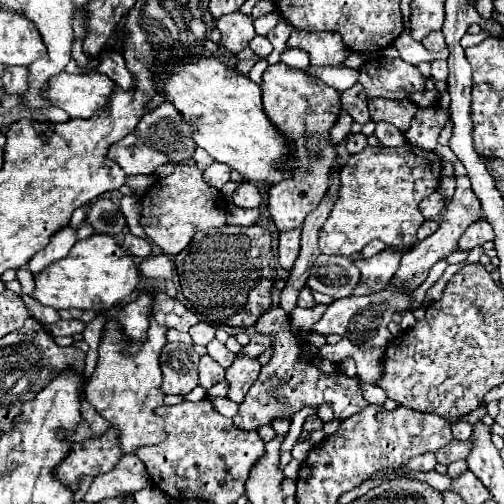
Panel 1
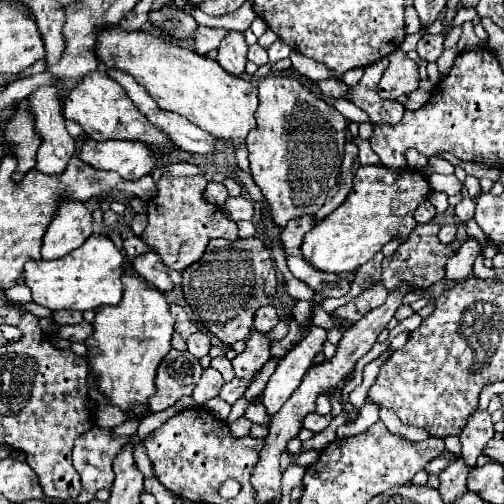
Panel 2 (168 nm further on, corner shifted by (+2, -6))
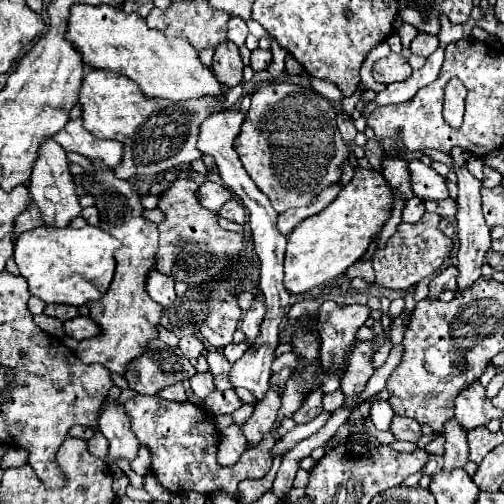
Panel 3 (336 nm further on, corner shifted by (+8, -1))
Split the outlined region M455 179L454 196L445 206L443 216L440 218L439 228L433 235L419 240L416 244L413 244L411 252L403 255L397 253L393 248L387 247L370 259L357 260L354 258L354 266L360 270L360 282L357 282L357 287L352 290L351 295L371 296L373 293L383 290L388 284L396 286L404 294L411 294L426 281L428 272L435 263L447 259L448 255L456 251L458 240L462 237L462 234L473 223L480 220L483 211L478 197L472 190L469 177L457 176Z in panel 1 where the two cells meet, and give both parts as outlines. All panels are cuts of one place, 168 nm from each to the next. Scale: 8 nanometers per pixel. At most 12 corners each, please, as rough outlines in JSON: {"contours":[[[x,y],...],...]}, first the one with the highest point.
{"contours":[[[457,176],[438,230],[402,255],[390,284],[411,294],[483,215]],[[387,247],[354,258],[360,282],[351,295],[371,296],[390,284],[402,255]]]}

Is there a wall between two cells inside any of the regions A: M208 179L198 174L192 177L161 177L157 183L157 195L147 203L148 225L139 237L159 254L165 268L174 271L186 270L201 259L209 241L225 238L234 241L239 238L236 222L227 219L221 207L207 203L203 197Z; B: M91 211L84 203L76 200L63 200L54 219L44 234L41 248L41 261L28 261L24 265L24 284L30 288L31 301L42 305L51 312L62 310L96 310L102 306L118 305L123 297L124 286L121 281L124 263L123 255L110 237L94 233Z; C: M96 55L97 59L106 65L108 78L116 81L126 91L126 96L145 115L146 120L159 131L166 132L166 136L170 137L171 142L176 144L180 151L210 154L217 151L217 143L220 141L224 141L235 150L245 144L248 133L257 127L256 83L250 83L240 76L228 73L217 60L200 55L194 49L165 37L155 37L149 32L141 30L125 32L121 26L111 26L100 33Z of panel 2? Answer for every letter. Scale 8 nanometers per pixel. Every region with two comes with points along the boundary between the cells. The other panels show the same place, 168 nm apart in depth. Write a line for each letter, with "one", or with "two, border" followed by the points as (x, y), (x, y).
A: one
B: two, border (93, 232), (81, 245), (60, 258), (41, 260)
C: two, border (107, 70), (119, 69), (126, 72), (159, 106), (185, 117), (209, 132), (217, 142)

